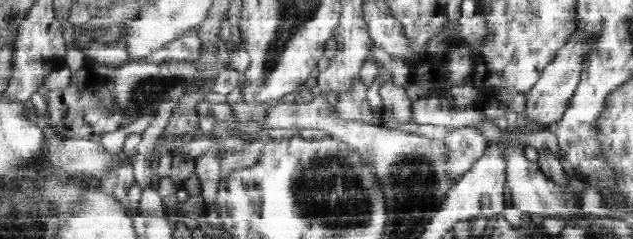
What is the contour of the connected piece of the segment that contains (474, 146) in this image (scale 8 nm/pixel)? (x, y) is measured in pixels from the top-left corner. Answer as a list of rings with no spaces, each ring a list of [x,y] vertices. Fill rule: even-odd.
[[[455,127],[450,128],[450,132],[445,139],[447,140],[447,150],[449,150],[449,153],[447,153],[447,161],[445,161],[445,164],[447,164],[445,165],[445,170],[447,170],[447,175],[449,175],[451,180],[459,181],[462,175],[468,173],[469,169],[485,154],[485,151],[488,149],[488,144],[480,133],[473,131],[471,133],[471,139],[469,139],[471,145],[459,145],[459,129],[455,129]]]

